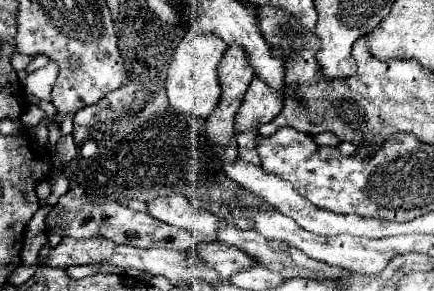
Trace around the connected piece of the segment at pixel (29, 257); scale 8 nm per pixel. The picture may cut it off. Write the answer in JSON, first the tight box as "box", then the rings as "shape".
{"box":[22,233,48,265],"shape":[[[40,233],[36,237],[26,239],[22,249],[22,260],[26,265],[32,265],[37,262],[41,248],[48,243],[45,233]]]}

